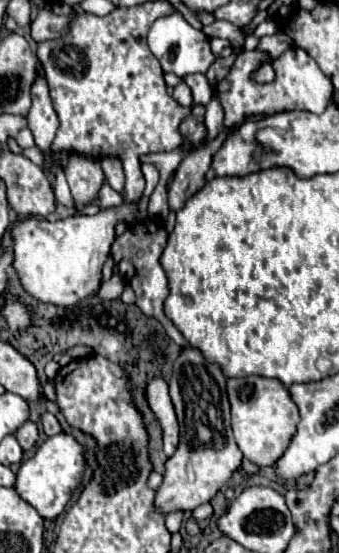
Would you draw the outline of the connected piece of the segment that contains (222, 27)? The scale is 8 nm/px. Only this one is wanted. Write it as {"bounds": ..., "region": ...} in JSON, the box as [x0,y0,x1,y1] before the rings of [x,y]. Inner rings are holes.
{"bounds":[205,20,245,48],"region":[[[217,20],[217,22],[213,22],[211,26],[207,26],[207,28],[205,28],[205,34],[207,34],[209,38],[213,38],[213,36],[227,38],[227,40],[231,40],[231,46],[233,46],[233,48],[241,46],[243,40],[245,40],[245,36],[239,32],[239,28],[235,28],[233,24],[229,24],[229,22],[225,22],[225,20]]]}

